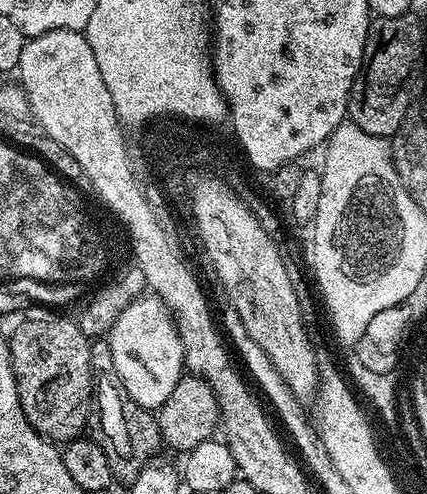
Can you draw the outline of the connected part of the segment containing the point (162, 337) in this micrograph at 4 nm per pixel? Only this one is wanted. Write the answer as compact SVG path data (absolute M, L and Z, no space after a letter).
M144 293L133 300L111 327L110 339L111 363L123 386L122 394L148 409L158 409L165 405L169 393L173 393L173 385L177 385L177 381L183 378L185 368L179 330L159 296Z

